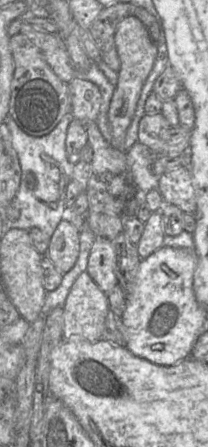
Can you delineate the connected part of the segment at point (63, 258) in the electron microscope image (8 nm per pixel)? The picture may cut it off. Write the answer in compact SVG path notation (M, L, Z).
M62 219L50 237L49 246L44 254L56 269L64 274L75 264L80 251L79 231L69 221Z

